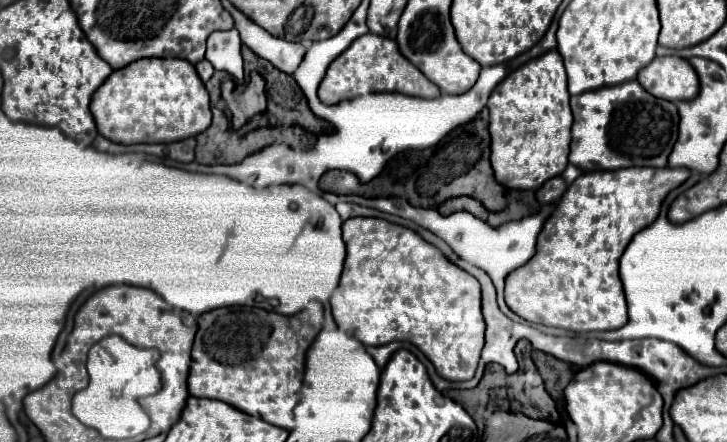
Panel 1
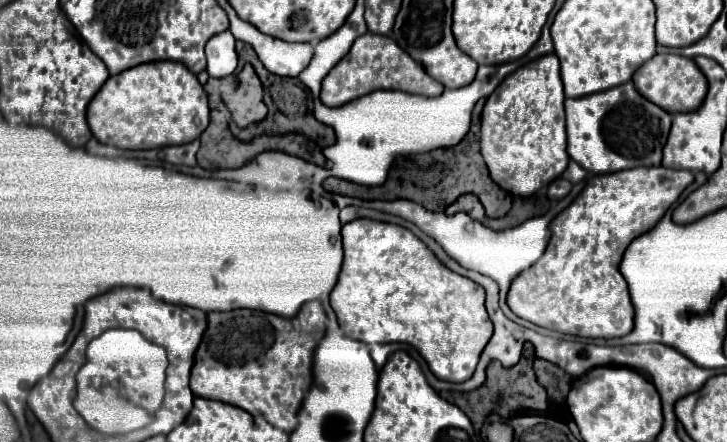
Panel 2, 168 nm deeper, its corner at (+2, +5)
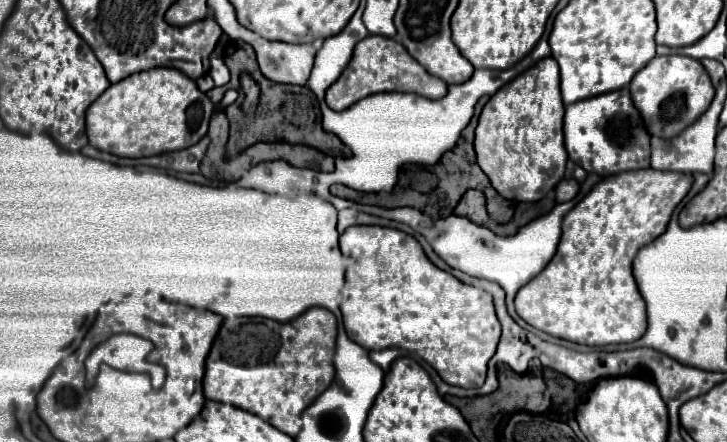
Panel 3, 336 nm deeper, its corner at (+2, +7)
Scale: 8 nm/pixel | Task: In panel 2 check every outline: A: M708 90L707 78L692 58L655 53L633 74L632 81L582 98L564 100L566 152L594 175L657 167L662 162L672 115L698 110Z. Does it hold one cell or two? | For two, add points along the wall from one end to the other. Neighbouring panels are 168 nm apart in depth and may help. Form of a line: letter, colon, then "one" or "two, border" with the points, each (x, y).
A: two, border (632, 81), (634, 87), (644, 97), (672, 114)

